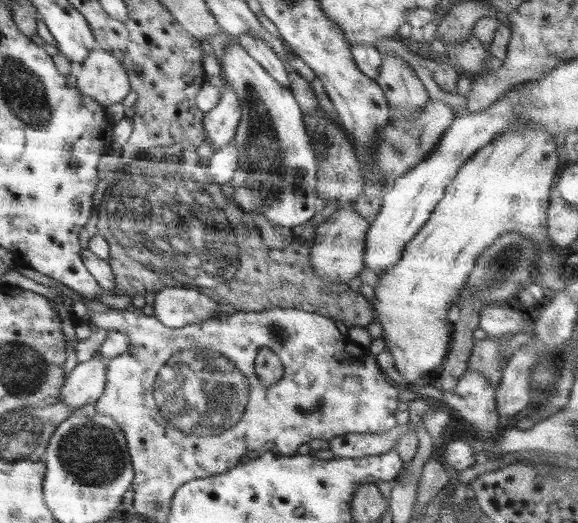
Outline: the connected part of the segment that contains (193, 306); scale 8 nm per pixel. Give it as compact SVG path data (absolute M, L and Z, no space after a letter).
M165 287L155 293L153 303L154 315L165 325L173 328L184 327L190 324L199 324L203 321L210 321L223 314L220 310L220 303L208 295L200 293L194 288L185 287Z

